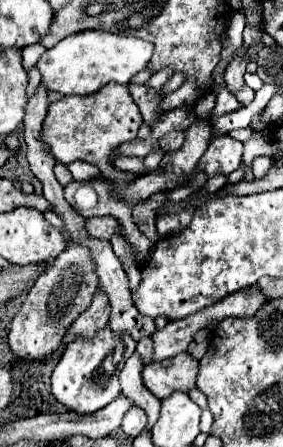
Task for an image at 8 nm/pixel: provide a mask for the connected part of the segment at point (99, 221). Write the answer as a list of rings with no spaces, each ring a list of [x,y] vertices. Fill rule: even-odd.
[[[101,216],[101,218],[87,218],[85,220],[85,230],[91,238],[111,238],[117,230],[119,230],[119,222],[115,218],[109,216]]]

